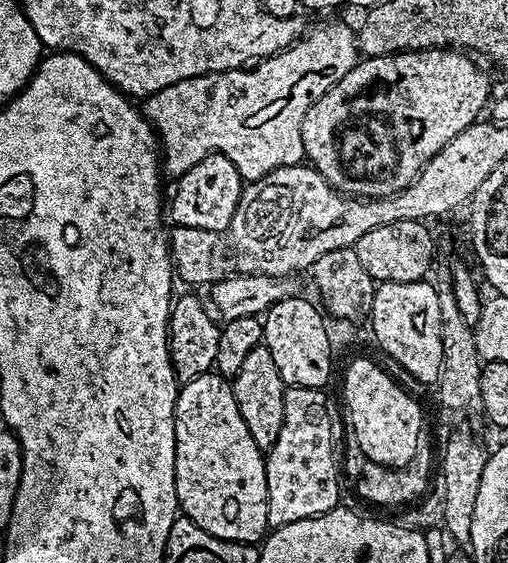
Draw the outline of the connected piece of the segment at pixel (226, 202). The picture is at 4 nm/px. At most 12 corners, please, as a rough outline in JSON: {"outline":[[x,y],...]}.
{"outline":[[226,155],[175,182],[171,220],[224,233],[245,184]]}

